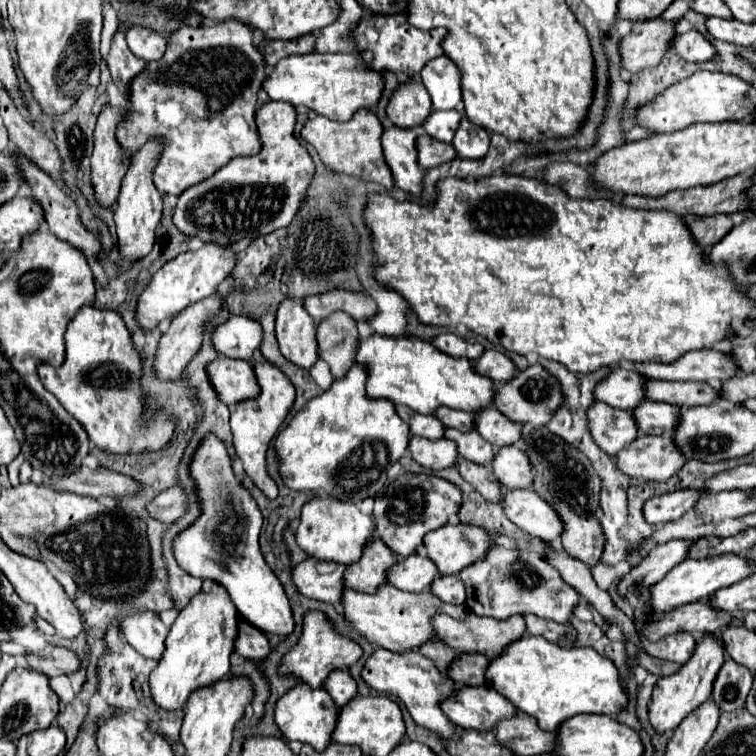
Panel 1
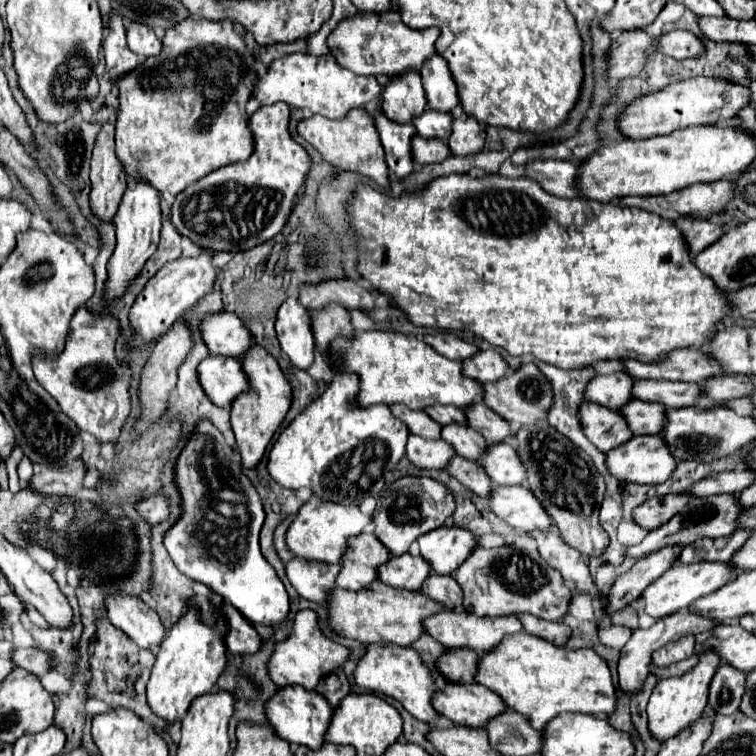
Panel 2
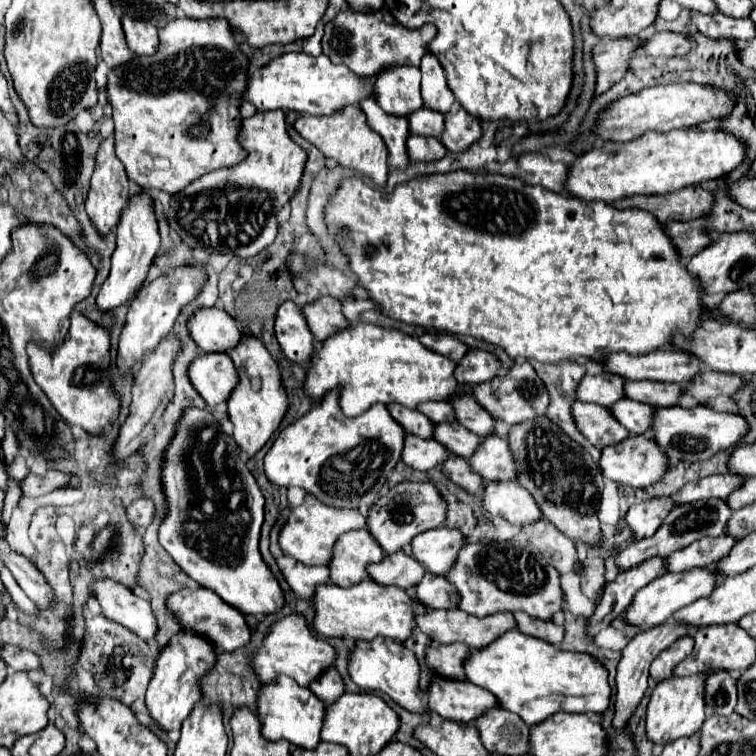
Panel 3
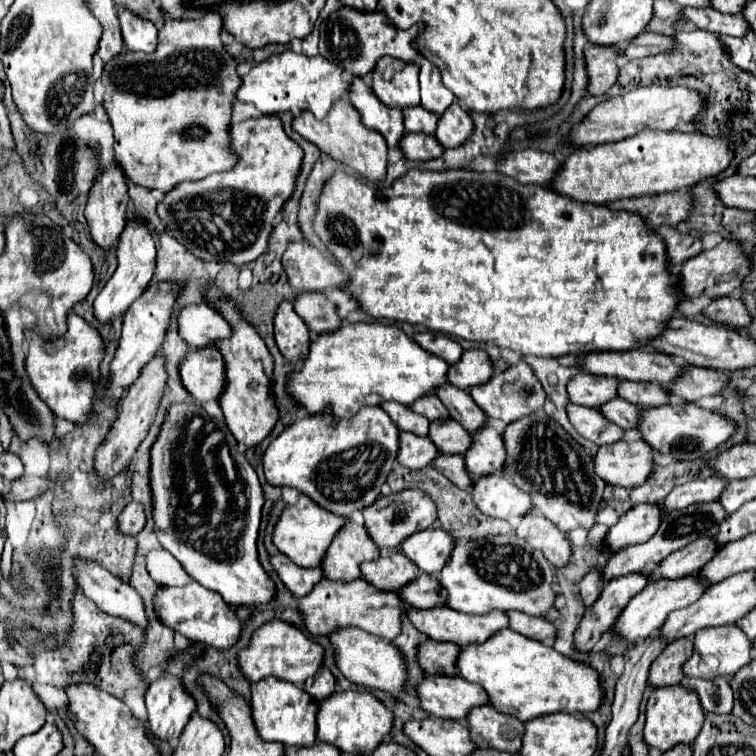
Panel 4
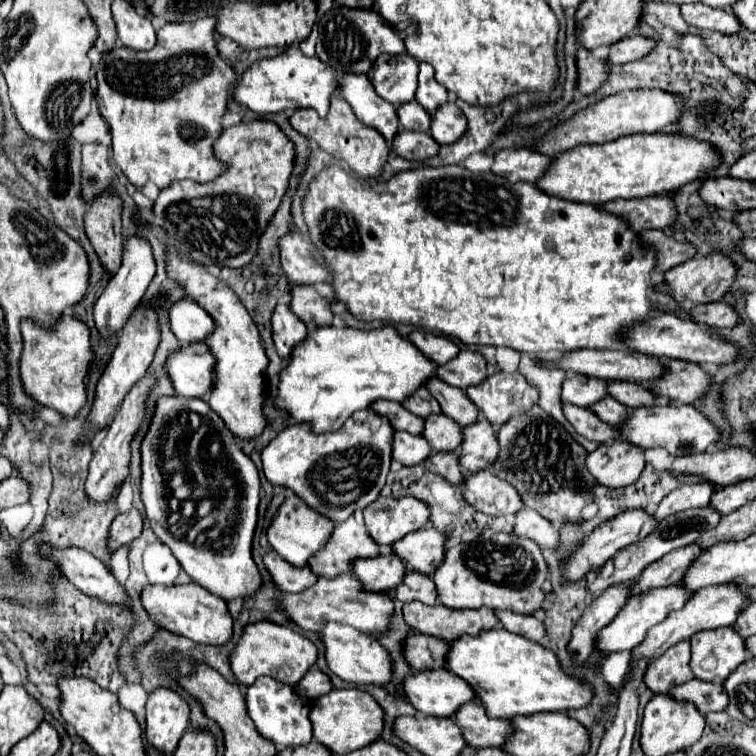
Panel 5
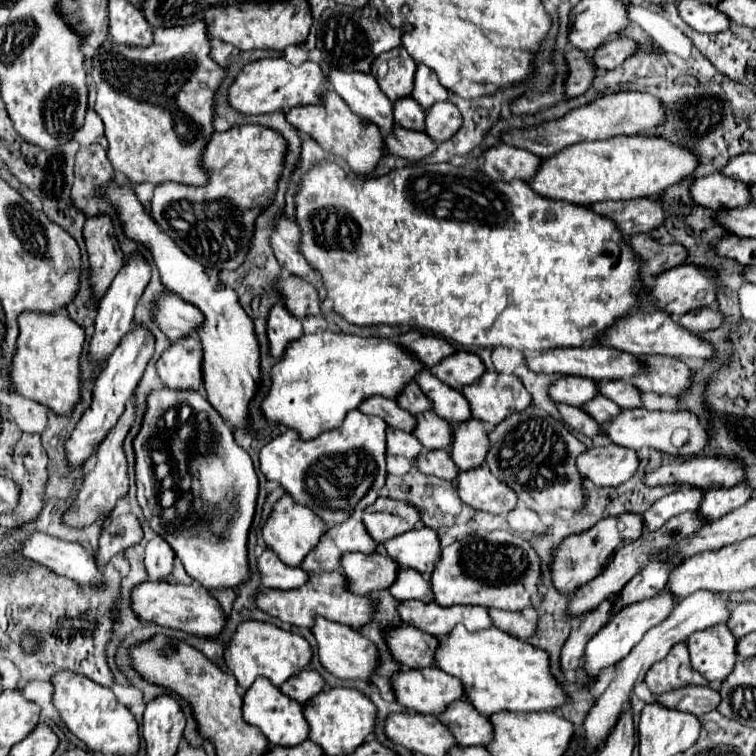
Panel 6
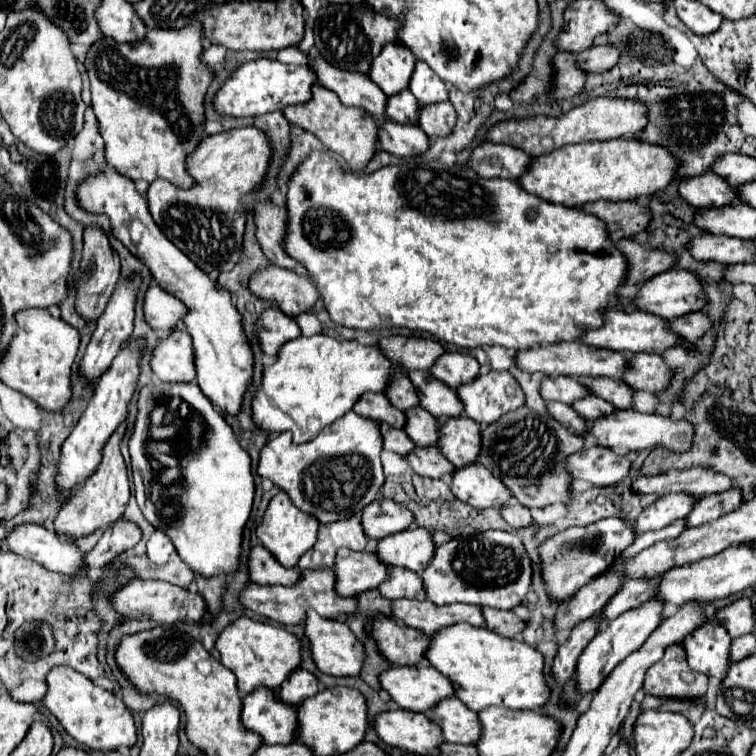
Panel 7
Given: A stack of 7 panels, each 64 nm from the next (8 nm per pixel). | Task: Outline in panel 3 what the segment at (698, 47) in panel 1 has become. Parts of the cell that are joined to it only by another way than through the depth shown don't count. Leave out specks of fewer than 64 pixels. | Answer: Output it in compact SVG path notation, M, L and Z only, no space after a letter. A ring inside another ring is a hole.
M656 32L652 38L642 40L642 48L652 56L684 56L692 48L690 36L676 32Z

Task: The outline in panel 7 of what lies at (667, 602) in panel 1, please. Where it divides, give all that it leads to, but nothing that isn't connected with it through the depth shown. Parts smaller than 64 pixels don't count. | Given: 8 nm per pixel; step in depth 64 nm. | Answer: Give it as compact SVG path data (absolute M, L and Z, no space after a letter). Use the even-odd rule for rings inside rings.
M654 598L650 602L644 602L638 608L626 610L616 620L610 620L608 624L604 624L598 630L598 634L590 640L590 644L584 648L584 652L578 660L578 668L576 668L578 690L582 694L596 690L606 680L606 676L616 668L616 664L620 664L628 654L638 650L642 646L642 642L646 640L646 636L650 636L650 632L658 628L658 624L662 622L662 610L664 610L664 602Z

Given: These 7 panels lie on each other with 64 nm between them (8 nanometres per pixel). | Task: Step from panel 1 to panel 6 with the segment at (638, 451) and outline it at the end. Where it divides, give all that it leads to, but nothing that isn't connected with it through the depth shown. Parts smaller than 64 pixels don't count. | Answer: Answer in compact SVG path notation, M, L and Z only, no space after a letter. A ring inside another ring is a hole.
M604 444L586 450L578 456L578 470L596 486L620 486L638 470L640 458L634 450Z

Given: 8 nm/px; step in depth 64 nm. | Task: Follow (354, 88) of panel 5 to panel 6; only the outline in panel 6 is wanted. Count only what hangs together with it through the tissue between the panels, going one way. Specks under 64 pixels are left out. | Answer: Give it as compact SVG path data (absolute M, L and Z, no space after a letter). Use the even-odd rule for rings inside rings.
M330 70L328 82L356 116L376 124L382 134L388 134L394 128L392 102L378 90L378 84L370 74Z

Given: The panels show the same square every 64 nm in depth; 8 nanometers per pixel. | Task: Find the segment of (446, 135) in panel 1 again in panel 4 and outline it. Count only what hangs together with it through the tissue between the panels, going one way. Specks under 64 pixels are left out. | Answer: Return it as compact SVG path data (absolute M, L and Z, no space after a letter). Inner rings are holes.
M414 106L410 110L404 110L406 118L406 132L422 132L422 134L436 134L438 116L430 114L422 106Z

